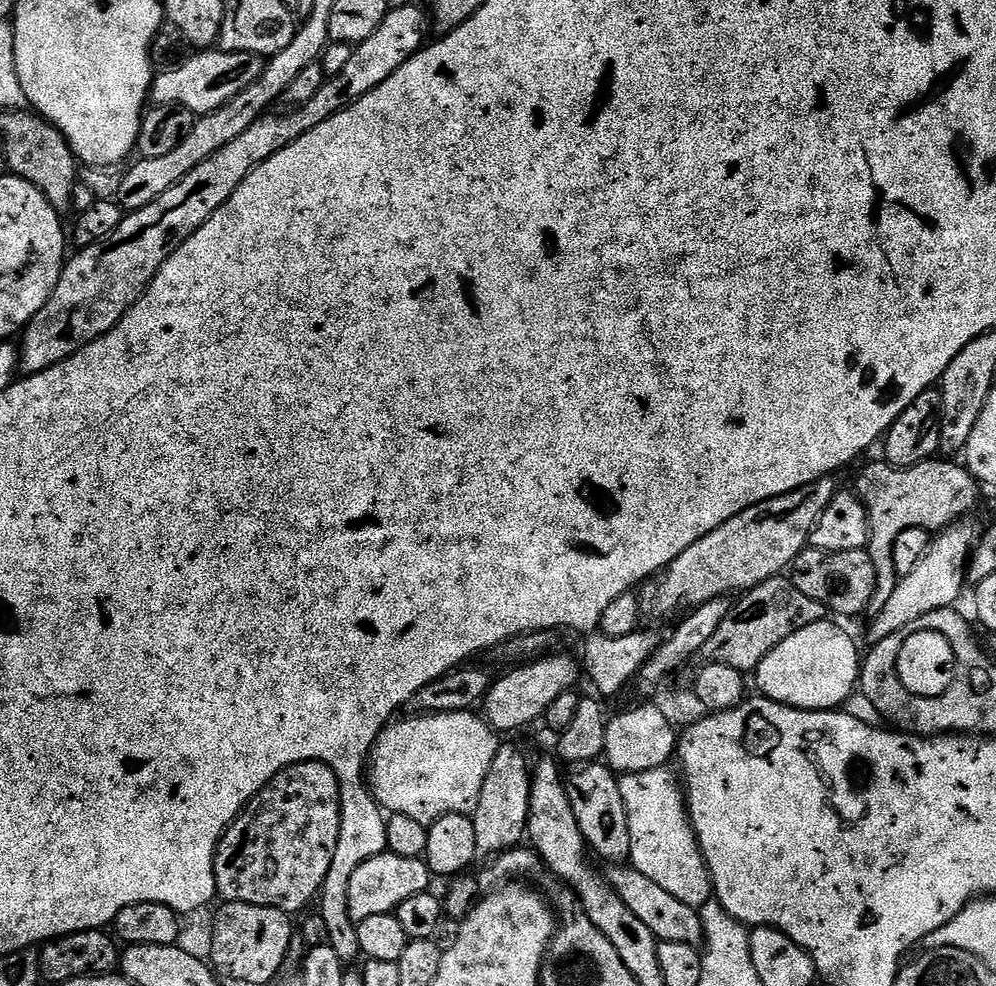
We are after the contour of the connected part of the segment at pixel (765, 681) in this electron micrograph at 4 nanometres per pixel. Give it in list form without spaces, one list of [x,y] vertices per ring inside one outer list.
[[[825,618],[790,634],[757,666],[754,679],[760,687],[759,695],[791,708],[804,708],[807,712],[830,712],[839,709],[853,692],[857,691],[862,652],[856,649],[852,636],[844,628],[831,624]]]

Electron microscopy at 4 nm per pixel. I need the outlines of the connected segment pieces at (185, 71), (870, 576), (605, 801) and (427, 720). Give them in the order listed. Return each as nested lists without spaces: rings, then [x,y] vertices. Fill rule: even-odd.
[[[200,50],[180,61],[174,68],[161,71],[152,81],[150,100],[153,105],[181,104],[197,114],[213,112],[230,98],[242,94],[264,72],[265,59],[256,53]],[[196,55],[196,56],[192,56]]]
[[[809,546],[800,552],[793,562],[790,579],[794,587],[806,594],[806,598],[822,602],[825,610],[829,613],[837,612],[840,616],[867,613],[868,603],[876,585],[874,562],[870,562],[870,554],[863,548],[845,552],[823,552]]]
[[[593,762],[569,771],[564,785],[570,798],[570,810],[578,818],[578,830],[582,830],[584,843],[612,866],[620,866],[630,857],[630,822],[626,818],[626,806],[622,802],[622,790],[617,773],[604,762]]]
[[[475,711],[416,714],[411,718],[413,720],[404,720],[401,724],[389,723],[372,747],[370,791],[376,797],[377,804],[385,813],[406,814],[406,818],[414,818],[427,825],[446,814],[472,813],[478,802],[478,794],[482,794],[482,782],[486,782],[490,762],[494,762],[498,747],[497,733],[493,732],[483,715]]]

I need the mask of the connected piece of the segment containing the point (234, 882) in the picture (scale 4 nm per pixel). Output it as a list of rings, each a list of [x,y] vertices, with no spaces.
[[[317,760],[302,762],[301,764],[292,764],[288,768],[276,775],[273,780],[260,791],[252,801],[236,817],[236,821],[224,831],[224,836],[216,845],[216,857],[214,858],[214,878],[216,879],[216,895],[221,901],[231,902],[233,904],[253,904],[254,906],[266,906],[267,908],[277,908],[279,912],[295,914],[303,913],[308,903],[317,899],[320,887],[324,885],[326,870],[330,870],[330,862],[334,862],[334,850],[338,846],[338,834],[340,833],[340,783],[326,766]]]

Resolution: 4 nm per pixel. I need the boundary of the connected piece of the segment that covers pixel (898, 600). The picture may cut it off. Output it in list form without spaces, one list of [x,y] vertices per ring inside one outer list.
[[[960,522],[955,526],[949,526],[933,539],[928,553],[914,566],[914,570],[908,576],[899,577],[895,581],[896,589],[893,596],[887,602],[882,614],[871,617],[872,625],[868,628],[869,641],[875,642],[882,638],[890,638],[902,626],[910,626],[922,614],[930,614],[934,610],[951,608],[957,602],[960,591],[966,588],[966,569],[968,558],[972,555],[978,539],[978,532],[968,525],[968,522]]]

